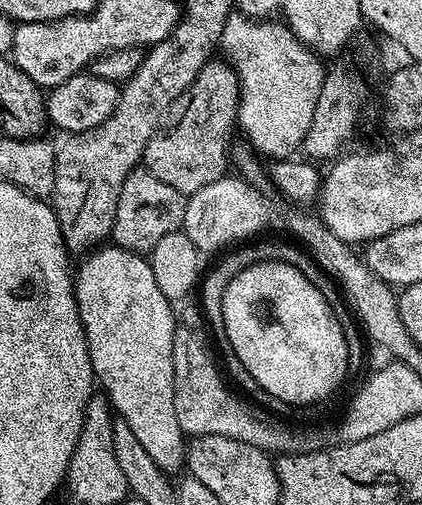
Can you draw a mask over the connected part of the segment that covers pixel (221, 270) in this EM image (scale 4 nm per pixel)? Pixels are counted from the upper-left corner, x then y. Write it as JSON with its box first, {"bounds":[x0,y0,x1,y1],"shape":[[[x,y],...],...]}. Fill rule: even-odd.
{"bounds":[200,241,364,370],"shape":[[[266,241],[263,245],[254,244],[258,243],[250,243],[245,247],[238,247],[227,252],[223,256],[227,257],[215,269],[208,270],[209,268],[207,268],[205,270],[200,281],[200,293],[202,289],[202,309],[206,312],[209,332],[215,334],[216,330],[218,330],[218,321],[222,321],[222,309],[218,309],[218,305],[222,305],[222,289],[226,289],[226,281],[230,281],[230,277],[236,277],[238,269],[242,269],[242,265],[246,265],[246,261],[254,261],[254,257],[286,257],[286,261],[294,261],[294,265],[298,265],[298,269],[302,269],[302,273],[306,273],[306,277],[310,277],[310,281],[314,281],[314,285],[318,285],[318,289],[322,289],[322,293],[326,293],[326,297],[330,297],[330,305],[334,305],[334,309],[338,309],[338,317],[342,317],[342,329],[346,329],[346,341],[350,341],[350,361],[354,361],[354,366],[361,370],[364,365],[364,355],[362,354],[364,334],[353,312],[348,308],[347,302],[344,300],[334,278],[324,272],[310,258],[310,254],[297,244],[294,244],[295,246],[289,245],[286,241]]]}

